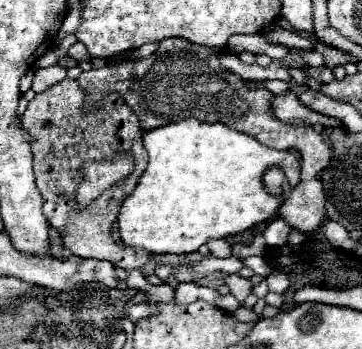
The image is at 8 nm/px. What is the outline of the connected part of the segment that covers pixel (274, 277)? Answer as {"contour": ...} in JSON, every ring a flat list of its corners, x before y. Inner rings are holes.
{"contour":[[280,269,272,271,272,273,266,277,266,281,268,281,268,285,270,285,270,291,274,291,274,293,284,293,284,291,290,287,288,275,286,275,284,271,280,271]]}

